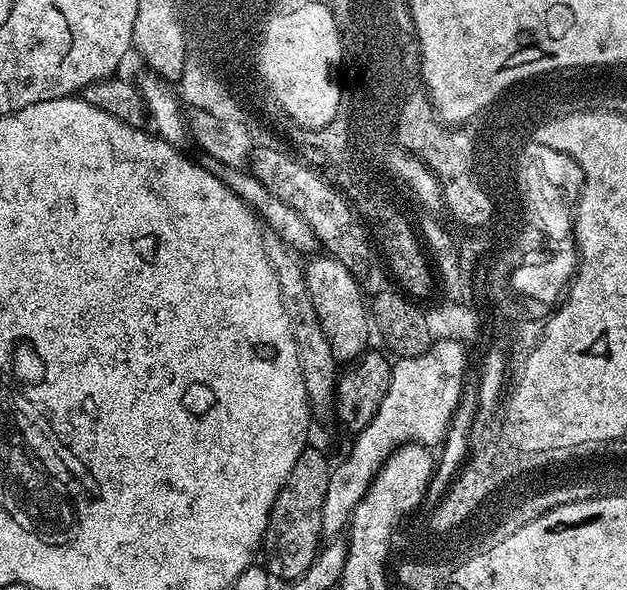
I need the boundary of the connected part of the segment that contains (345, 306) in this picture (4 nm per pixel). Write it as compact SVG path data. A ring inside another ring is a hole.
M316 256L304 267L308 277L310 300L314 300L314 312L318 312L318 324L330 340L330 348L341 363L348 364L369 349L368 330L370 334L370 310L366 298L360 295L357 275L348 271L346 264L331 256ZM313 261L313 262L312 262ZM312 262L312 263L311 263Z

